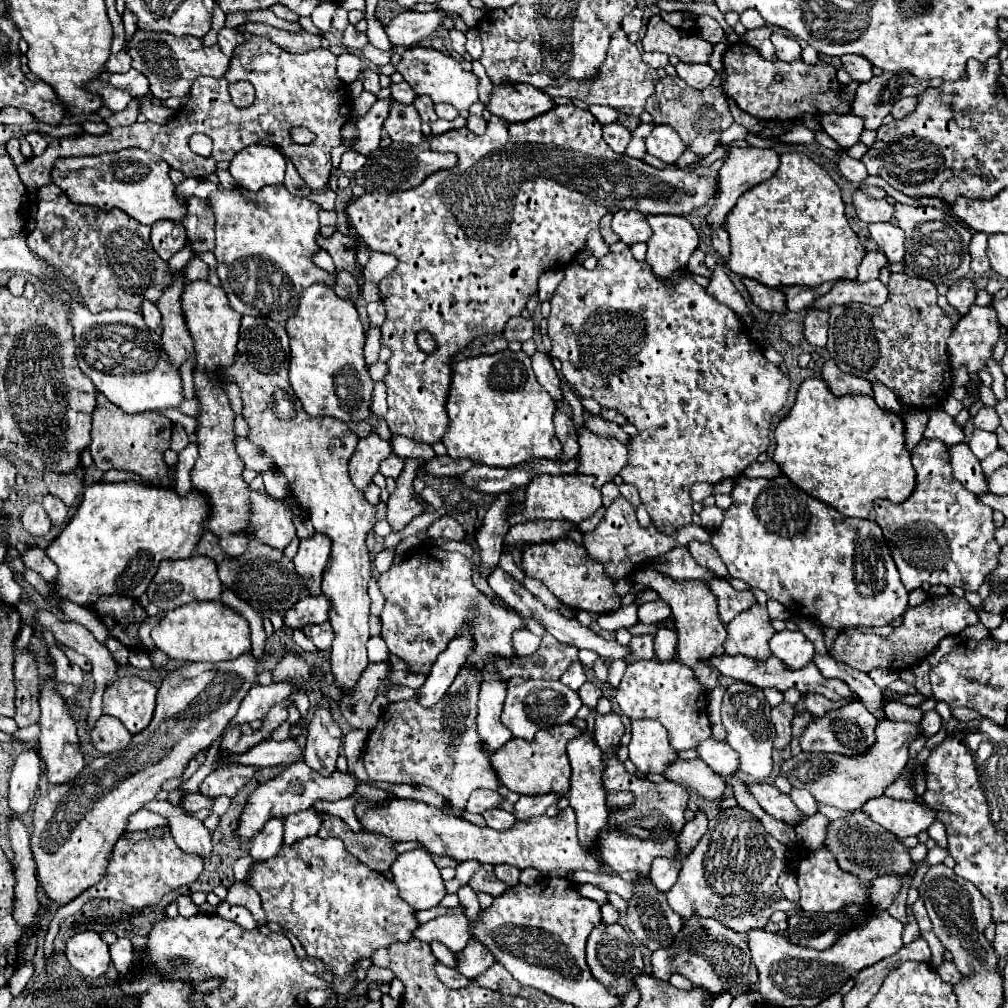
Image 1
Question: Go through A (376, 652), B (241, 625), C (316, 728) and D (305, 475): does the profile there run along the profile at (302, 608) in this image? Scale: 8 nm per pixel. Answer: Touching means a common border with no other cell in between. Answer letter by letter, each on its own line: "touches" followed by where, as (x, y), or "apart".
A: apart
B: apart
C: apart
D: touches (329, 605)

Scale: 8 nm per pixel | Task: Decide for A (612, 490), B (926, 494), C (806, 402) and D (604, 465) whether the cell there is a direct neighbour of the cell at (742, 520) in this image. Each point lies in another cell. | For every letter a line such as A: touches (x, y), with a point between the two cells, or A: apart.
A: apart
B: touches (890, 554)
C: touches (823, 501)
D: apart

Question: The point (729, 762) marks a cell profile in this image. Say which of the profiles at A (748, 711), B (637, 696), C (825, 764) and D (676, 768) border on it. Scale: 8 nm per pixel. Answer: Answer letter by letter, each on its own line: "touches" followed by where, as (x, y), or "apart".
A: touches (737, 755)
B: touches (701, 741)
C: apart
D: touches (708, 766)

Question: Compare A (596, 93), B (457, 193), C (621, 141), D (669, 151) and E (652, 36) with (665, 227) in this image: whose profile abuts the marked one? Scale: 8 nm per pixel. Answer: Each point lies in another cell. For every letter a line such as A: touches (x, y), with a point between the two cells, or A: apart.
A: apart
B: touches (667, 213)
C: apart
D: apart
E: apart

